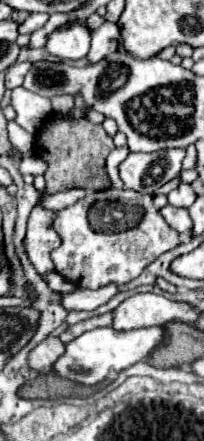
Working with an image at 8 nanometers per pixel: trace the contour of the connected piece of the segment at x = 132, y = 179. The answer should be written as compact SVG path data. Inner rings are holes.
M184 148L158 150L150 154L132 152L120 164L120 176L124 180L124 188L132 188L136 192L156 194L160 186L176 178L182 170L182 160L186 156Z

